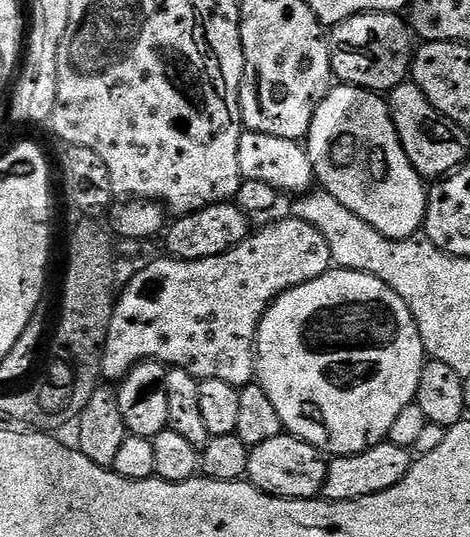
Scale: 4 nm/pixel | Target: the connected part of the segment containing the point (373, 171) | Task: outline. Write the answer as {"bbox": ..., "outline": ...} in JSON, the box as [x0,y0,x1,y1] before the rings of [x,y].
{"bbox":[305,83,429,240],"outline":[[[336,83],[315,112],[311,129],[305,137],[305,147],[313,162],[316,181],[333,194],[341,206],[349,206],[353,214],[369,222],[369,226],[390,240],[410,240],[418,233],[415,232],[418,228],[420,231],[424,227],[429,188],[424,177],[409,162],[391,117],[391,105],[380,93],[358,88],[355,84]]]}

